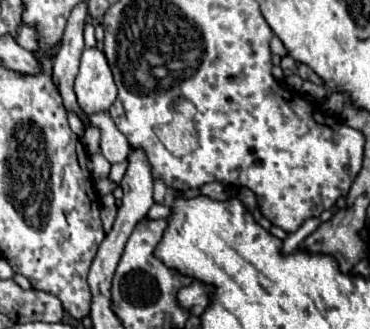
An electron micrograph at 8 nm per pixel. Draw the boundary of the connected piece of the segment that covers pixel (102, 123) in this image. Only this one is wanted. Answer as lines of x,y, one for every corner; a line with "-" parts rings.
95,113
95,115
83,115
85,123
97,125
101,129
101,153
109,163
125,161
131,145
127,143
125,135
115,127
113,119
107,113

